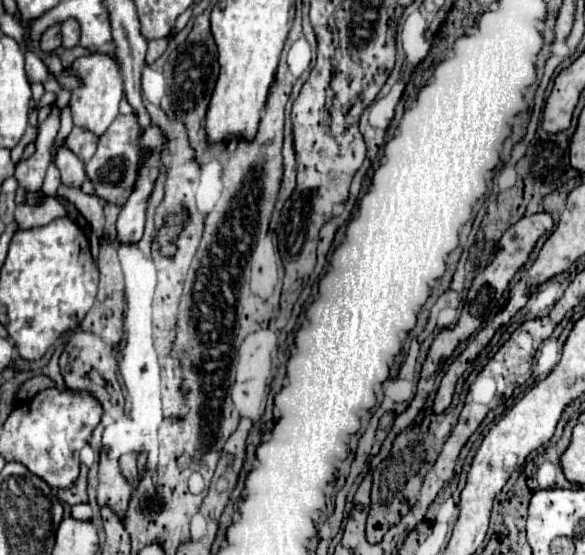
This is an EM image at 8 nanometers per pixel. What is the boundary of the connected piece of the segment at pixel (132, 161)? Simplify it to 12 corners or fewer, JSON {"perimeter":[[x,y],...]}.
{"perimeter":[[117,116],[85,164],[95,194],[123,206],[141,148],[155,152],[159,128],[139,134],[137,116]]}

